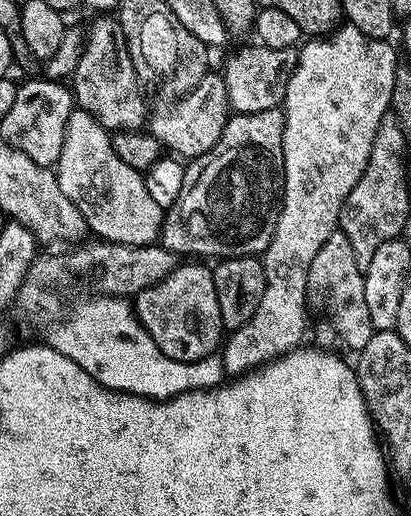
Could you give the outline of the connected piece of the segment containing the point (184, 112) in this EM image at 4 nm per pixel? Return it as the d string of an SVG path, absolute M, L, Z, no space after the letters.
M209 71L195 89L191 89L177 100L180 102L169 113L160 113L153 121L151 118L152 136L160 140L165 150L171 151L180 159L191 159L200 157L203 153L213 152L220 142L221 135L228 128L228 91L230 85L224 81L223 76L219 72Z

